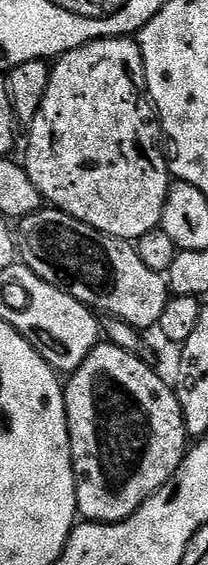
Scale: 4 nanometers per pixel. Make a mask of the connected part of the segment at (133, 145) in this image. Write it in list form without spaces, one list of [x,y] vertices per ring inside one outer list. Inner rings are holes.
[[[135,38],[96,39],[59,56],[52,67],[46,97],[42,97],[42,105],[27,131],[28,152],[22,166],[45,204],[115,239],[135,241],[142,233],[160,227],[170,172],[148,97],[140,44]]]

